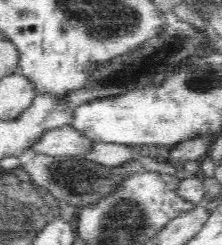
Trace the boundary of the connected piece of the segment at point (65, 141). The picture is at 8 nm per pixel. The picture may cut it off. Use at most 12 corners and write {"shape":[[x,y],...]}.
{"shape":[[72,126],[44,132],[31,150],[46,156],[86,155],[94,143]]}

